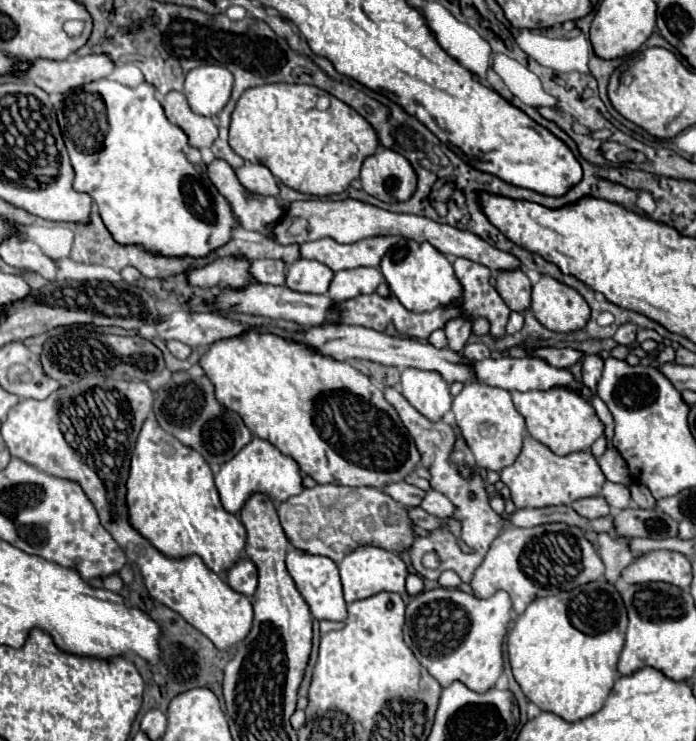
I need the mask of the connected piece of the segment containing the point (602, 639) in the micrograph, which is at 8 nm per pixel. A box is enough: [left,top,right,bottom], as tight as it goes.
[507,580,627,722]

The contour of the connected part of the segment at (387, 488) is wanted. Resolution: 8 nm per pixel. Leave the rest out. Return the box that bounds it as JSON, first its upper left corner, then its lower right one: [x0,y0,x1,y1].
[383,482,425,506]

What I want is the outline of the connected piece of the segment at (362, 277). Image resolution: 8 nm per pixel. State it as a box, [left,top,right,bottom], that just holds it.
[329,268,383,302]

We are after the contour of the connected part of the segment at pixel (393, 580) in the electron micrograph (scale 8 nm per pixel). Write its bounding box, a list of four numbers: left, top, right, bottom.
[339,546,407,604]

